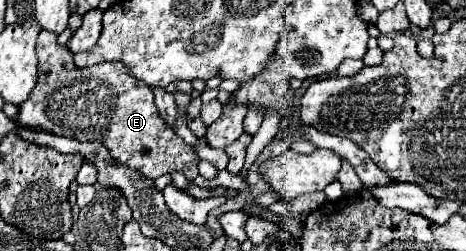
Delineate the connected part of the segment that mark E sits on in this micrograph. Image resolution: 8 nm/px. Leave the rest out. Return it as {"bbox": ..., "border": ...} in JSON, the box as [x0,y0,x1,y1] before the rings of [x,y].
{"bbox":[17,31,199,181],"border":[[[41,31],[39,33],[39,39],[37,39],[37,55],[39,55],[39,81],[35,85],[35,89],[31,91],[31,97],[19,105],[19,115],[17,115],[17,123],[21,127],[31,127],[31,129],[37,129],[37,131],[47,131],[47,133],[53,133],[53,135],[59,135],[59,137],[73,137],[73,139],[79,139],[79,141],[97,141],[101,139],[103,145],[111,151],[111,155],[115,155],[115,159],[119,159],[119,163],[127,165],[127,167],[133,167],[133,169],[139,169],[145,177],[155,180],[159,176],[169,173],[170,171],[181,171],[189,181],[193,181],[199,173],[197,173],[197,165],[199,165],[199,155],[193,151],[191,145],[187,145],[171,127],[167,127],[167,123],[163,123],[163,119],[159,119],[159,111],[155,111],[155,101],[153,101],[153,95],[151,95],[151,87],[149,85],[143,85],[139,83],[129,71],[127,67],[123,67],[123,63],[97,63],[95,67],[85,67],[85,69],[77,69],[75,63],[73,63],[73,55],[67,47],[59,47],[57,43],[57,35],[51,33],[51,31]]]}

